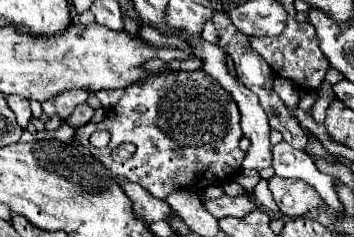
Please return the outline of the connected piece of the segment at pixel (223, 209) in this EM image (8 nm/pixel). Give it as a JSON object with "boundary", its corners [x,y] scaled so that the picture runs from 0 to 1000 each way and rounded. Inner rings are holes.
{"boundary":[[[627,827],[610,844],[593,835],[571,835],[571,869],[605,911],[605,920],[638,920],[638,911],[689,911],[706,886],[723,886],[729,869],[718,861],[718,844],[706,835],[650,835],[650,827]]]}

